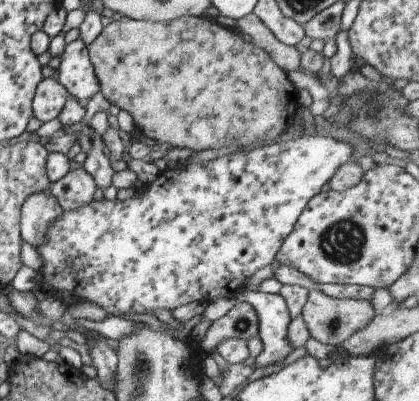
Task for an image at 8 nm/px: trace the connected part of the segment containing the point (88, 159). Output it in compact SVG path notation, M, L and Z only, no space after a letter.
M93 130L89 136L89 142L90 149L85 154L81 168L92 176L97 187L104 190L111 185L111 176L114 171L108 164L108 157L102 154L103 142L101 138Z

